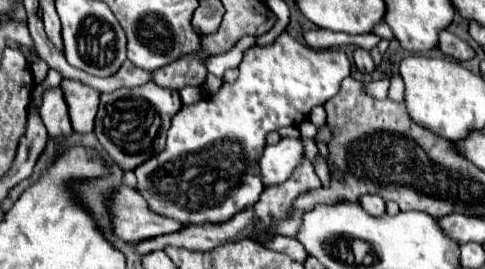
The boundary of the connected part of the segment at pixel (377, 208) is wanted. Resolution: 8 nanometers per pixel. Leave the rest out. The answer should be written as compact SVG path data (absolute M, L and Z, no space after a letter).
M375 194L363 196L363 198L361 198L361 206L365 208L365 212L369 212L369 214L375 216L375 218L385 214L385 202L383 202L379 196L375 196Z

